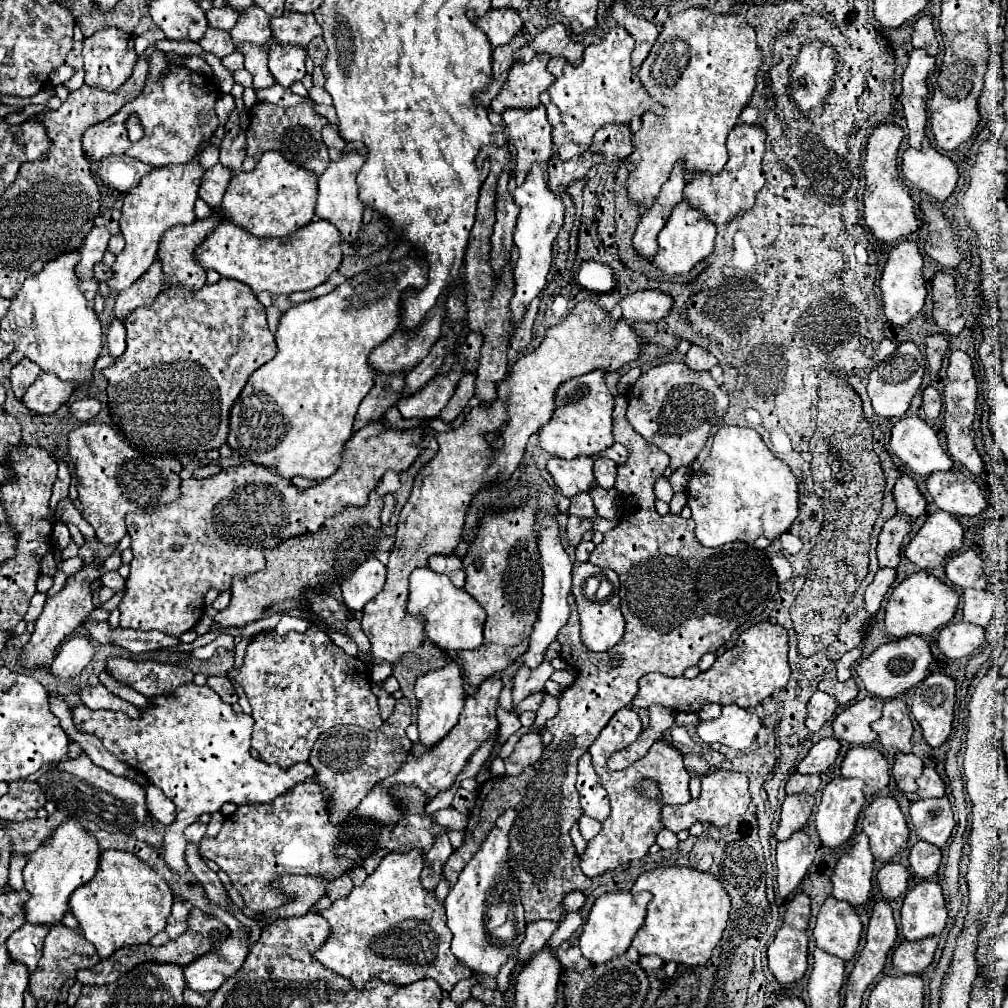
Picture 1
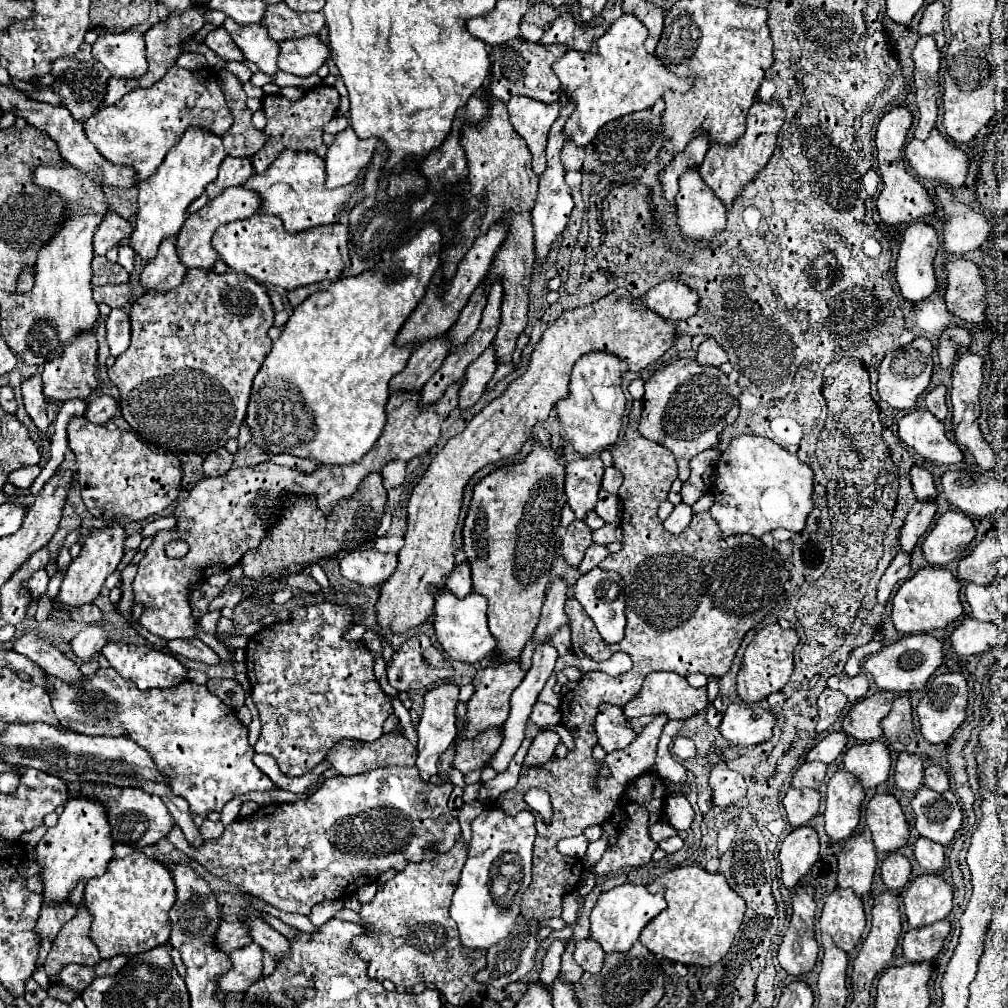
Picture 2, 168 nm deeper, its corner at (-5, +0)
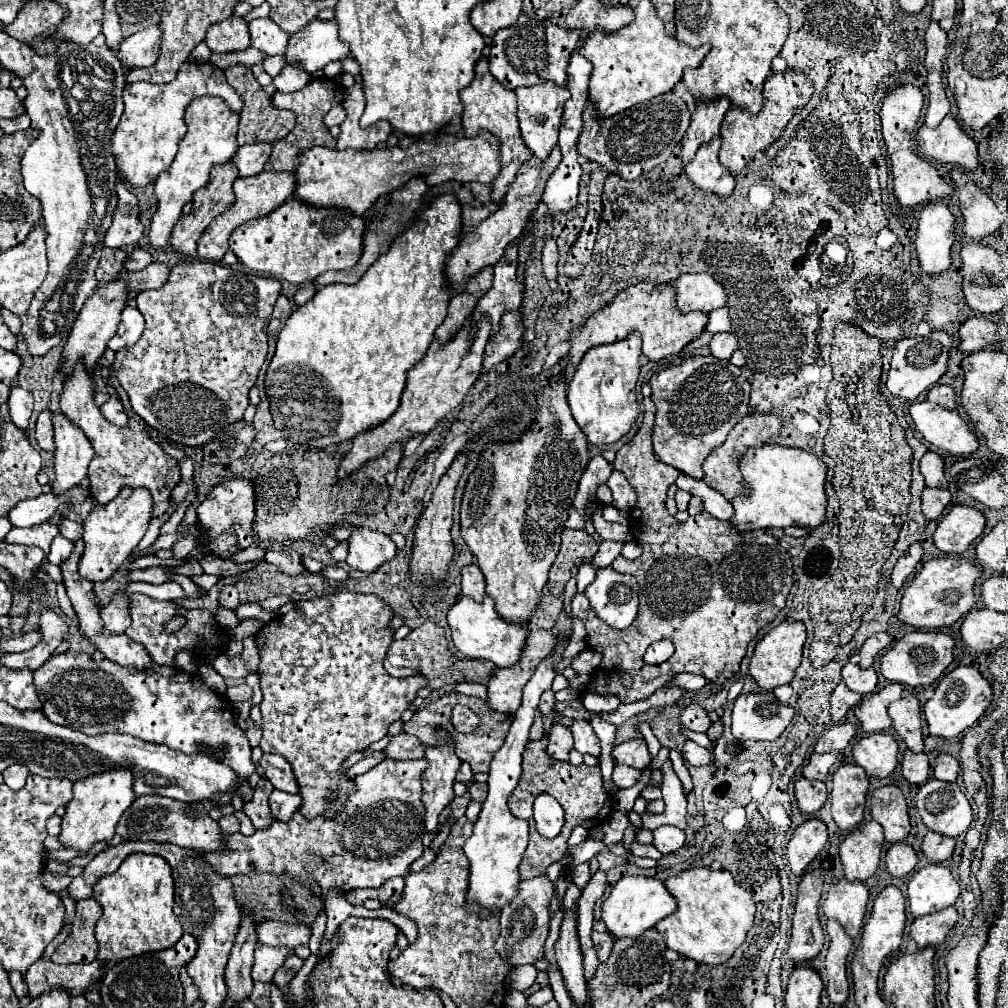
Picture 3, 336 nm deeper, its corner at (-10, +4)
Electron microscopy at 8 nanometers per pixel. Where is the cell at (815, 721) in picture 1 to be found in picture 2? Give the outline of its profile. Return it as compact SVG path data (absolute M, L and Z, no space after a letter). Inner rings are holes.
M825 688L823 694L819 696L819 724L817 724L817 730L823 732L827 730L843 712L843 708L847 706L847 696L843 692L837 692L837 690L831 690L831 688Z

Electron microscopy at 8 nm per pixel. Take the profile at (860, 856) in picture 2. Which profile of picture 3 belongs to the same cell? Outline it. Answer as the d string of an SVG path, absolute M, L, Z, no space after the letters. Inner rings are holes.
M874 820L858 826L840 844L840 860L844 866L844 876L854 882L866 882L878 870L880 850L884 844L882 826Z

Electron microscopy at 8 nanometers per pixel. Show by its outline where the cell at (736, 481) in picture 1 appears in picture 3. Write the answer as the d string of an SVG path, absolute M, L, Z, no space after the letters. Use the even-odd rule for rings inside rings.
M766 444L746 450L740 470L746 482L746 494L732 500L734 516L730 518L730 524L736 530L746 532L754 528L766 530L786 526L802 526L812 530L822 524L826 514L826 464L814 454L782 444Z

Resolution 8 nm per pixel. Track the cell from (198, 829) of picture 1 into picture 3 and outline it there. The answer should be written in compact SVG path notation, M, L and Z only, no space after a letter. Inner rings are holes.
M226 814L226 816L222 816L222 818L218 820L218 826L220 826L220 830L222 830L224 834L234 834L234 832L238 832L240 822L238 822L238 818L236 818L234 814Z

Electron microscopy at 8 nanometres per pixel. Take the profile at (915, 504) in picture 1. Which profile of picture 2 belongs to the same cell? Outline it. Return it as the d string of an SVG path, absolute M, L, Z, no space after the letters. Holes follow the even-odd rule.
M913 466L913 468L911 468L911 482L913 482L915 496L917 496L919 500L935 500L935 498L937 498L935 480L933 480L933 476L931 476L925 468Z

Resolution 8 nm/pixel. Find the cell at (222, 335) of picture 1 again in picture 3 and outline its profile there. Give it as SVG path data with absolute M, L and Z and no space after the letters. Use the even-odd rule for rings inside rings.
M200 258L178 262L170 270L168 280L160 288L140 292L138 294L138 310L142 312L142 316L146 320L144 334L142 334L142 338L134 346L118 350L116 352L116 362L112 366L114 368L114 374L116 374L118 382L120 382L120 386L126 390L126 394L130 398L132 410L150 428L158 430L162 436L166 436L174 444L182 444L182 446L192 446L194 448L194 446L204 446L204 444L208 444L212 440L218 440L220 434L224 434L230 424L242 420L244 410L248 408L248 392L256 384L258 372L260 372L260 368L262 368L262 364L266 360L266 354L268 354L268 322L270 322L272 308L274 308L274 302L276 302L278 294L280 294L280 282L276 278L262 278L262 276L244 274L244 272L242 272L242 278L238 278L238 274L234 274L230 268L226 268L222 264L208 262L208 260L200 260Z

